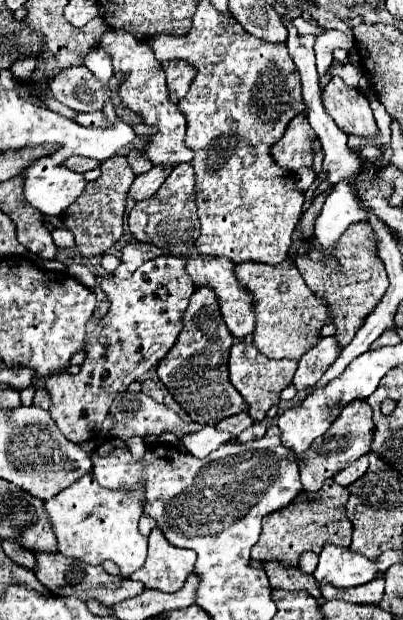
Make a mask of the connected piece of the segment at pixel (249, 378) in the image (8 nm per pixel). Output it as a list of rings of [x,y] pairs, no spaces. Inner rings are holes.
[[[241,341],[241,343],[237,343],[237,345],[231,347],[231,355],[229,355],[229,379],[231,379],[233,387],[245,399],[247,413],[249,413],[249,417],[253,417],[253,421],[263,421],[265,413],[273,405],[279,403],[279,395],[291,383],[295,369],[297,369],[297,361],[289,361],[289,359],[273,361],[273,359],[267,359],[251,343],[243,343]]]

